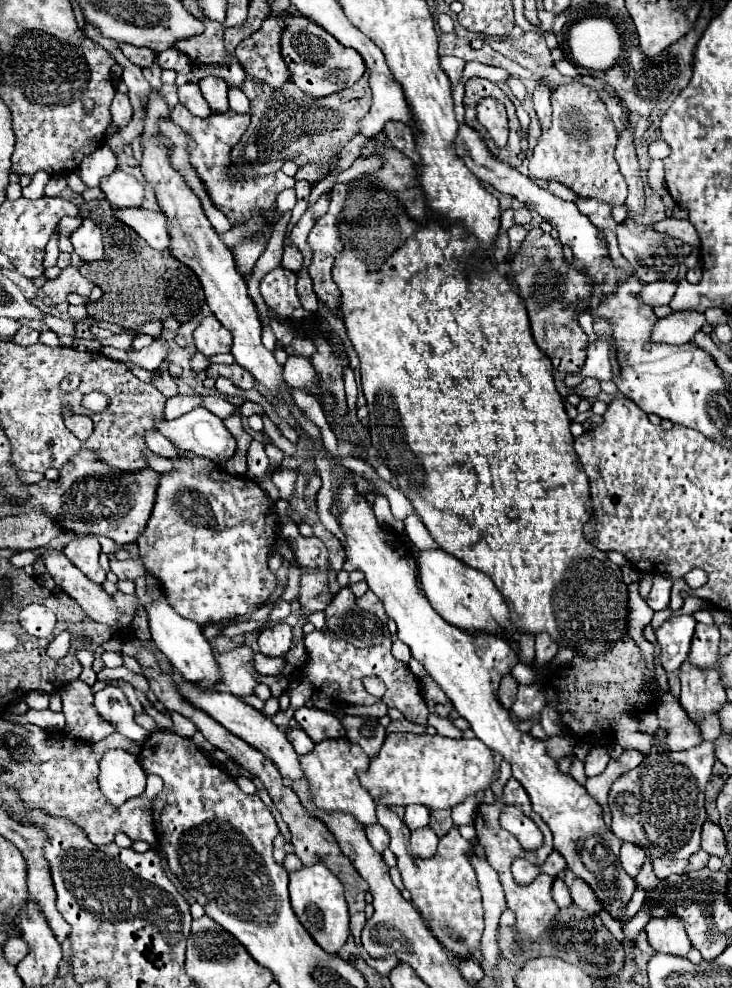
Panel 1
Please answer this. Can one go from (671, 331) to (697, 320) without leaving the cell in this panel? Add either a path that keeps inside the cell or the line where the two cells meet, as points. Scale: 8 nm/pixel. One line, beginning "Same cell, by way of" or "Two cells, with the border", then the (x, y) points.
Same cell, by way of (685, 331)

